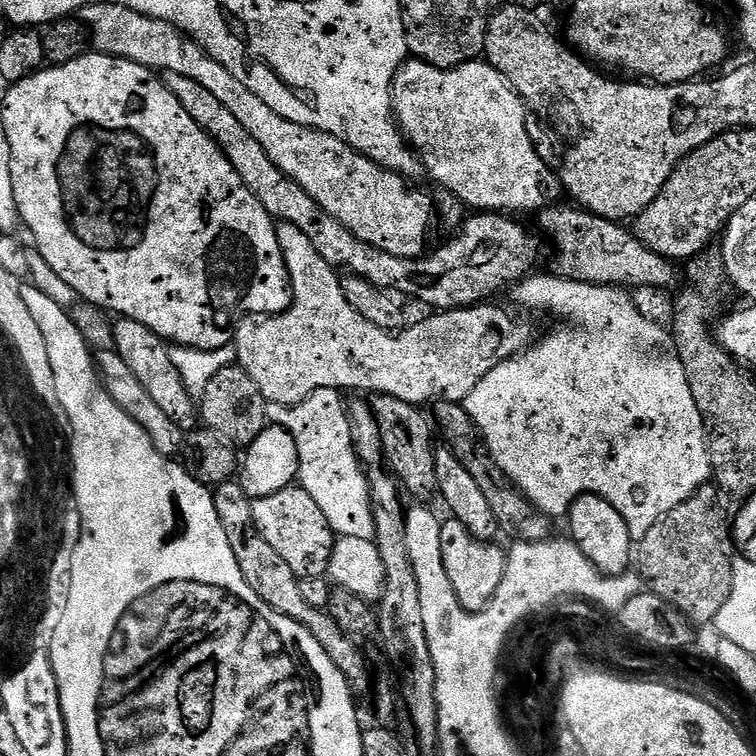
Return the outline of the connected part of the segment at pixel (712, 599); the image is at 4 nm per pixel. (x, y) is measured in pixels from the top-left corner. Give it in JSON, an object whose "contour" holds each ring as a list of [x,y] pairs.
{"contour":[[[701,491],[690,497],[682,506],[676,506],[670,514],[666,514],[654,526],[650,526],[646,538],[638,541],[638,564],[640,560],[641,568],[639,571],[647,587],[666,602],[673,604],[696,626],[711,625],[722,606],[726,606],[726,598],[730,598],[730,586],[734,582],[734,557],[737,555],[732,539],[730,516],[720,509],[715,494],[708,491]]]}

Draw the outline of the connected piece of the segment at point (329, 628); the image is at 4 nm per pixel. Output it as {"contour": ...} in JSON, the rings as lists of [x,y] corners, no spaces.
{"contour":[[[230,479],[225,484],[215,485],[212,501],[218,510],[218,522],[222,522],[222,530],[226,530],[230,550],[234,550],[234,558],[238,558],[238,570],[242,570],[242,578],[246,586],[250,586],[250,590],[254,590],[254,594],[258,594],[258,598],[262,598],[266,606],[306,626],[306,630],[310,630],[310,634],[318,638],[318,646],[322,646],[322,650],[330,654],[330,662],[334,662],[334,666],[342,670],[353,693],[357,697],[364,696],[367,692],[369,695],[374,684],[374,676],[368,673],[368,660],[364,657],[363,650],[356,645],[359,643],[353,637],[347,636],[327,611],[312,608],[306,602],[306,598],[302,598],[300,580],[294,574],[294,570],[290,570],[290,566],[286,566],[286,562],[278,558],[278,553],[270,546],[270,542],[266,542],[266,538],[259,536],[256,531],[252,509],[253,499],[247,496],[239,482]]]}

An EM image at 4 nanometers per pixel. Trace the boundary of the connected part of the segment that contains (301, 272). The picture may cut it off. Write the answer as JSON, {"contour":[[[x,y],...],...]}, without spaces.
{"contour":[[[277,223],[276,233],[292,283],[292,304],[277,316],[247,316],[236,328],[234,337],[239,367],[254,378],[254,386],[262,390],[269,404],[293,408],[295,404],[306,402],[310,394],[327,388],[361,388],[367,394],[402,398],[402,402],[417,406],[427,405],[427,400],[459,404],[472,394],[486,374],[499,368],[503,360],[520,355],[533,343],[531,326],[522,317],[504,308],[495,308],[492,302],[473,304],[471,308],[440,310],[428,314],[413,328],[408,326],[395,334],[382,330],[374,326],[374,322],[366,322],[366,318],[346,302],[337,269],[314,250],[314,242],[310,242],[298,226]]]}

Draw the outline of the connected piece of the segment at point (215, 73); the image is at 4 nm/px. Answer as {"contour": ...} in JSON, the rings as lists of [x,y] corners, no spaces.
{"contour":[[[93,2],[80,9],[78,19],[90,33],[91,47],[102,55],[138,62],[138,66],[146,66],[157,74],[182,74],[210,90],[210,94],[214,94],[214,98],[218,98],[218,102],[242,122],[243,128],[254,134],[270,162],[274,162],[282,174],[298,182],[298,186],[302,186],[302,190],[306,190],[306,194],[310,194],[330,218],[338,218],[350,234],[398,258],[415,260],[425,255],[432,212],[434,216],[434,200],[432,204],[426,193],[411,188],[405,177],[378,166],[354,151],[345,140],[334,138],[334,134],[282,118],[282,114],[270,110],[250,86],[234,78],[234,74],[230,74],[230,70],[226,70],[226,66],[214,59],[199,42],[185,36],[170,22],[138,14],[138,10],[118,6],[115,2]]]}

